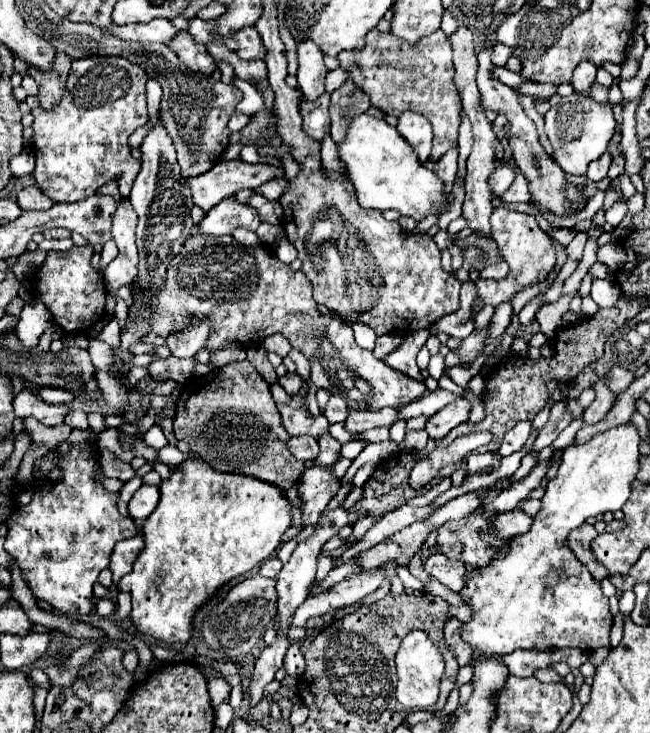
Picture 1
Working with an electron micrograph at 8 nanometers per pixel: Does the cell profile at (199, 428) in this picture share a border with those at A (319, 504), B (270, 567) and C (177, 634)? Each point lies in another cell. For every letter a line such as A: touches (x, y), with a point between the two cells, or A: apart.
A: touches (300, 477)
B: apart
C: touches (236, 473)

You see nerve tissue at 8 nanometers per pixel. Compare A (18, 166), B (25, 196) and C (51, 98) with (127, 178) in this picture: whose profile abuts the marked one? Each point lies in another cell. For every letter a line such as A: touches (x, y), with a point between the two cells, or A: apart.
A: touches (34, 163)
B: touches (43, 191)
C: touches (62, 91)

